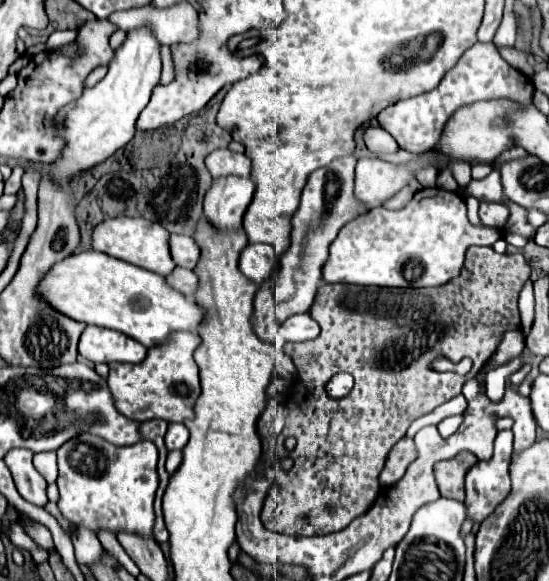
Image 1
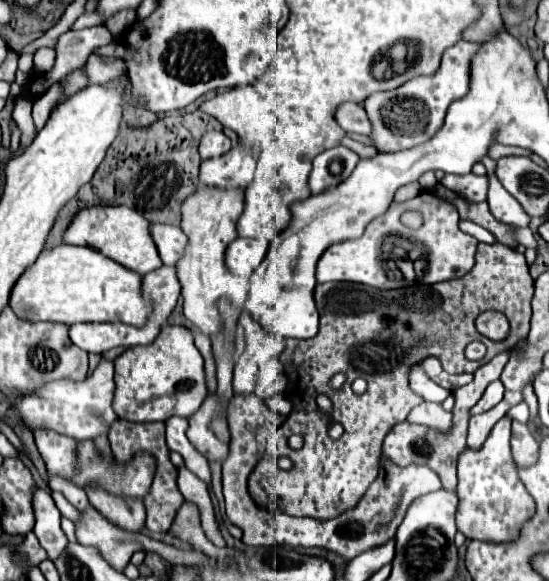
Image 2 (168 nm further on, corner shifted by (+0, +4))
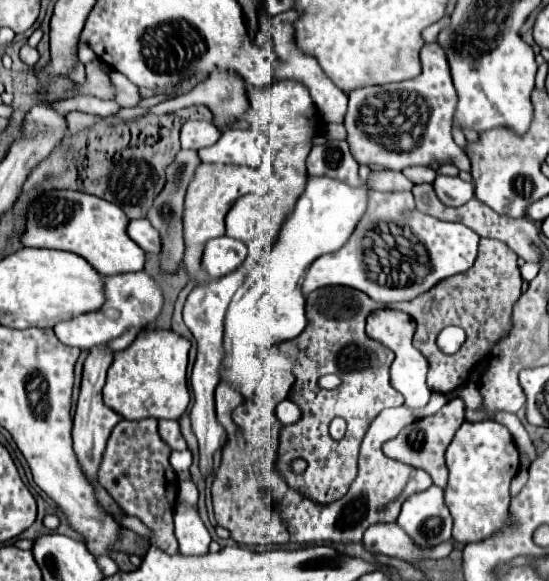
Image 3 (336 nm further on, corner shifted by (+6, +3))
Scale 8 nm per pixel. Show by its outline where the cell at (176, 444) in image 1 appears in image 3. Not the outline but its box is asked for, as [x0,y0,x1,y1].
[159,419,187,451]

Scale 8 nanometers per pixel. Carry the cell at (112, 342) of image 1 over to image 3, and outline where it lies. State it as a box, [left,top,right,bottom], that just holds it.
[53,271,163,349]

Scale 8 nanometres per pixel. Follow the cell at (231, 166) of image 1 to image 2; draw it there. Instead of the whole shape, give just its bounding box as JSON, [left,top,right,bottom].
[199,132,231,160]

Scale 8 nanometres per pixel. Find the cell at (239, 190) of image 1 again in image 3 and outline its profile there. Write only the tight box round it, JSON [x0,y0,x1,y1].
[199,129,265,169]

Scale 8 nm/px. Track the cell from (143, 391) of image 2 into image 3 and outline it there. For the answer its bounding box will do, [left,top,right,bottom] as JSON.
[103,329,191,421]

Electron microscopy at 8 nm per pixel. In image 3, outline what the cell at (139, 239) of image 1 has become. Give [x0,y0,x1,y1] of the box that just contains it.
[21,191,145,277]

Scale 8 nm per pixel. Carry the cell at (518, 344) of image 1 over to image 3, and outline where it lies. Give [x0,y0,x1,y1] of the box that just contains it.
[383,397,465,489]

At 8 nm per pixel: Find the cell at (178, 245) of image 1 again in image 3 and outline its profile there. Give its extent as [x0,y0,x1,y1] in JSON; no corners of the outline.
[127,219,163,253]

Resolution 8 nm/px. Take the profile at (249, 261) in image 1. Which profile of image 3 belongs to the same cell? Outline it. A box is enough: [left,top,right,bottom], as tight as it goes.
[203,235,247,279]

